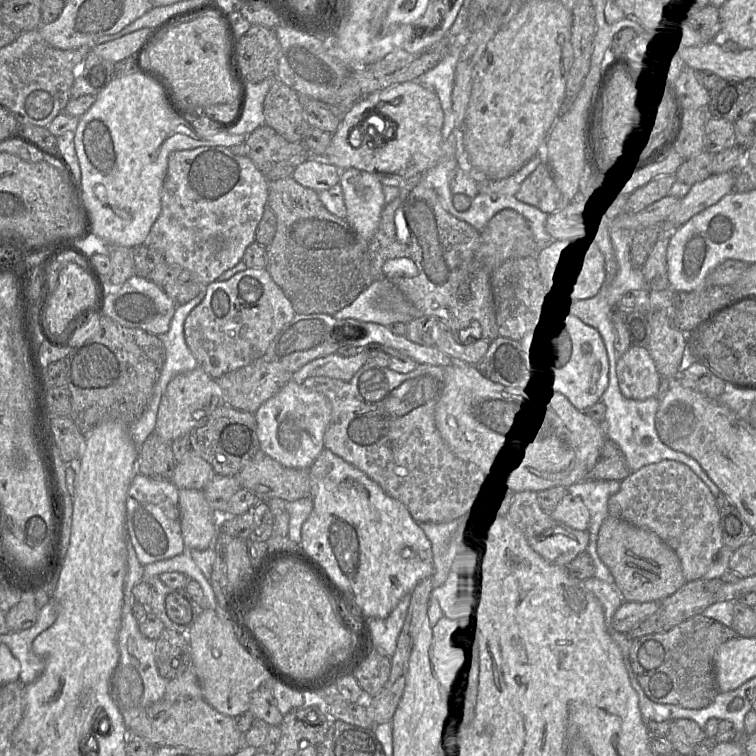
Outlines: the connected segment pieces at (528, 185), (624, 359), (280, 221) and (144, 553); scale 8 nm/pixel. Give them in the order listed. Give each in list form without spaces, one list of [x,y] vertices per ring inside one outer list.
[[[541,162],[522,182],[515,196],[518,200],[533,205],[547,214],[562,210],[570,202],[557,188],[545,162]]]
[[[632,346],[618,358],[616,371],[626,398],[645,400],[660,396],[661,376],[648,349]]]
[[[293,177],[268,181],[267,206],[276,216],[277,227],[272,242],[266,247],[266,269],[290,299],[297,314],[334,317],[373,283],[369,242],[361,239],[346,219],[330,213],[319,199],[318,192],[302,186]]]
[[[141,473],[133,478],[126,498],[125,527],[128,542],[134,547],[139,562],[146,566],[182,554],[186,547],[181,530],[178,488],[169,480],[156,480]]]

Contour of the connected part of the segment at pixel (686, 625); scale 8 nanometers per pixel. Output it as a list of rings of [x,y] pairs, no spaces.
[[[695,615],[671,629],[632,640],[629,660],[635,677],[645,695],[653,702],[700,710],[710,706],[719,693],[714,658],[721,644],[737,636],[736,632],[713,619]]]

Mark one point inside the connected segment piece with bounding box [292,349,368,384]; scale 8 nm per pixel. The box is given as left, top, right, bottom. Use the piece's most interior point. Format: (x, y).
(336, 366)

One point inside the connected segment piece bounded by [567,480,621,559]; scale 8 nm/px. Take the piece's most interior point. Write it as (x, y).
(595, 494)

